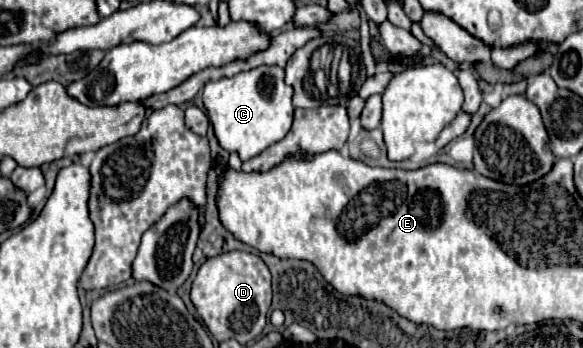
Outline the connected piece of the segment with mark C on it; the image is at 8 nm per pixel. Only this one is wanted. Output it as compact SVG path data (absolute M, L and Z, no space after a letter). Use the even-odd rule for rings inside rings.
M260 66L240 72L234 78L208 82L202 98L220 148L226 152L238 152L242 162L280 142L292 128L292 86L284 84L284 70L278 66ZM264 76L270 78L268 84L262 84Z

